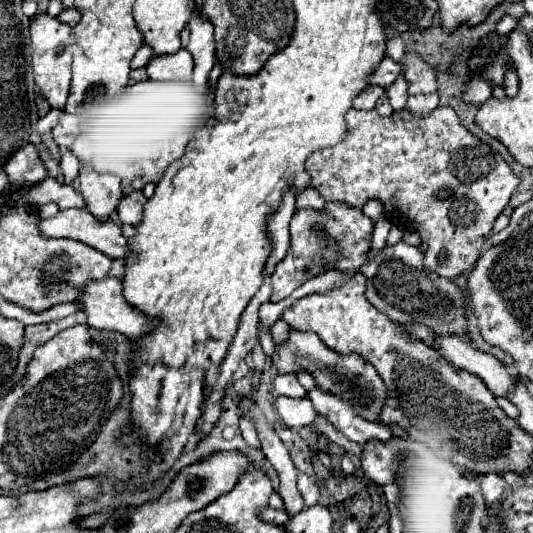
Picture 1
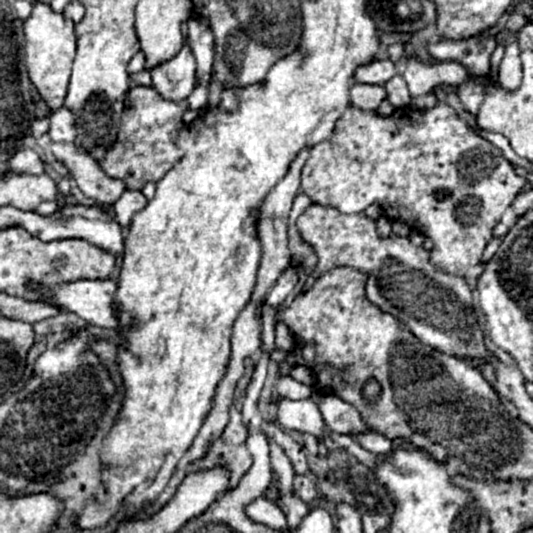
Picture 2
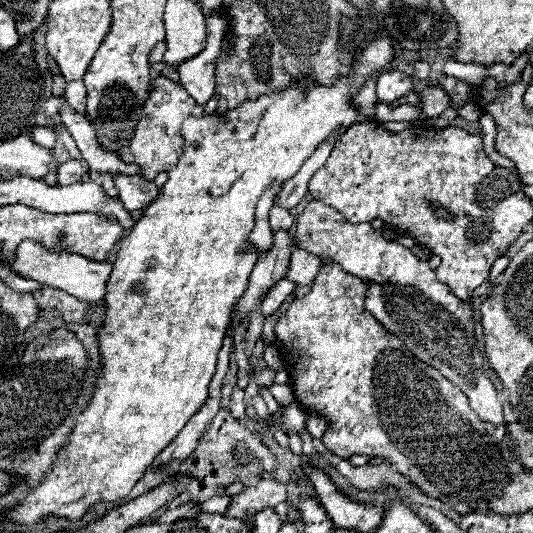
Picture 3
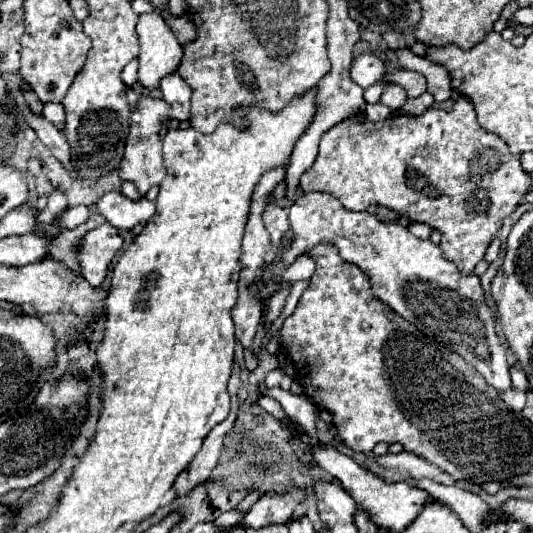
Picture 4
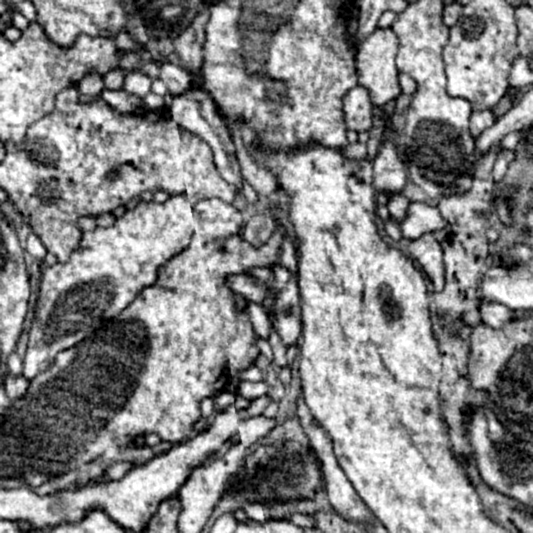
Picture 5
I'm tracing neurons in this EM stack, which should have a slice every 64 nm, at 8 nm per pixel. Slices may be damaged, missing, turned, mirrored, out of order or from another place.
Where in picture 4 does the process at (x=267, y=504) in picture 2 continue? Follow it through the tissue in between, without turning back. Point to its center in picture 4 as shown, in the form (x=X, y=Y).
(x=229, y=519)

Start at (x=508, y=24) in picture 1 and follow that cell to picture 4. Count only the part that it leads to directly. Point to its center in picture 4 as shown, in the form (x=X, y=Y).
(x=526, y=17)

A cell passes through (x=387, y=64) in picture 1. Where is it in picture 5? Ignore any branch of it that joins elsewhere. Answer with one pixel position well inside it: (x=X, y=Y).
(x=173, y=78)

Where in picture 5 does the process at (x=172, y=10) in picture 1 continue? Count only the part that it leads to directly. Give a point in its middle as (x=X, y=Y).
(x=375, y=58)

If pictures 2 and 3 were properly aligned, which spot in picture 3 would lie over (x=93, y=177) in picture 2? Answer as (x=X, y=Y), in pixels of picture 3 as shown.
(x=105, y=157)

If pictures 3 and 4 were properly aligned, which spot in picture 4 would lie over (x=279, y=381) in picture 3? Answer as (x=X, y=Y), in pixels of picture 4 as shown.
(x=292, y=379)

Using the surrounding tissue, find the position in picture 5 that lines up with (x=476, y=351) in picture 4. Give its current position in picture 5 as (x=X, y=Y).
(x=54, y=342)

